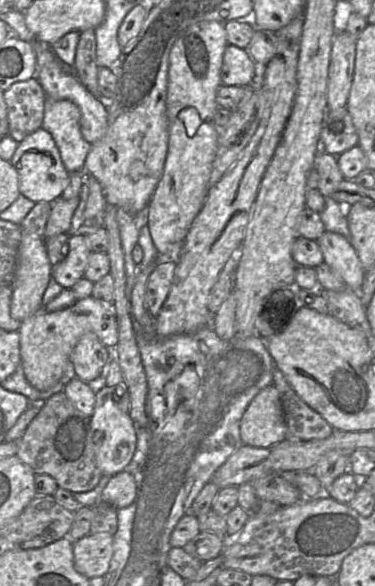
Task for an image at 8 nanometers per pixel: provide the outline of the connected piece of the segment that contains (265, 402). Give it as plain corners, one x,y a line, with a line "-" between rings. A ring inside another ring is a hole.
274,384
263,388
250,402
240,424
244,445
270,447
286,439
287,425
280,394

